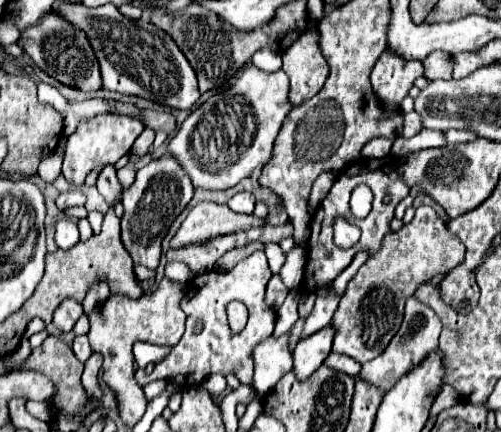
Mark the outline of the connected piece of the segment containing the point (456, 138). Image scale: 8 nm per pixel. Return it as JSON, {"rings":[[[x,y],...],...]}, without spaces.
{"rings":[[[447,129],[447,131],[443,131],[443,137],[445,137],[445,141],[447,141],[447,145],[455,145],[455,143],[459,143],[459,141],[469,141],[469,139],[475,139],[475,135],[471,133],[471,131],[453,131],[453,129]]]}

